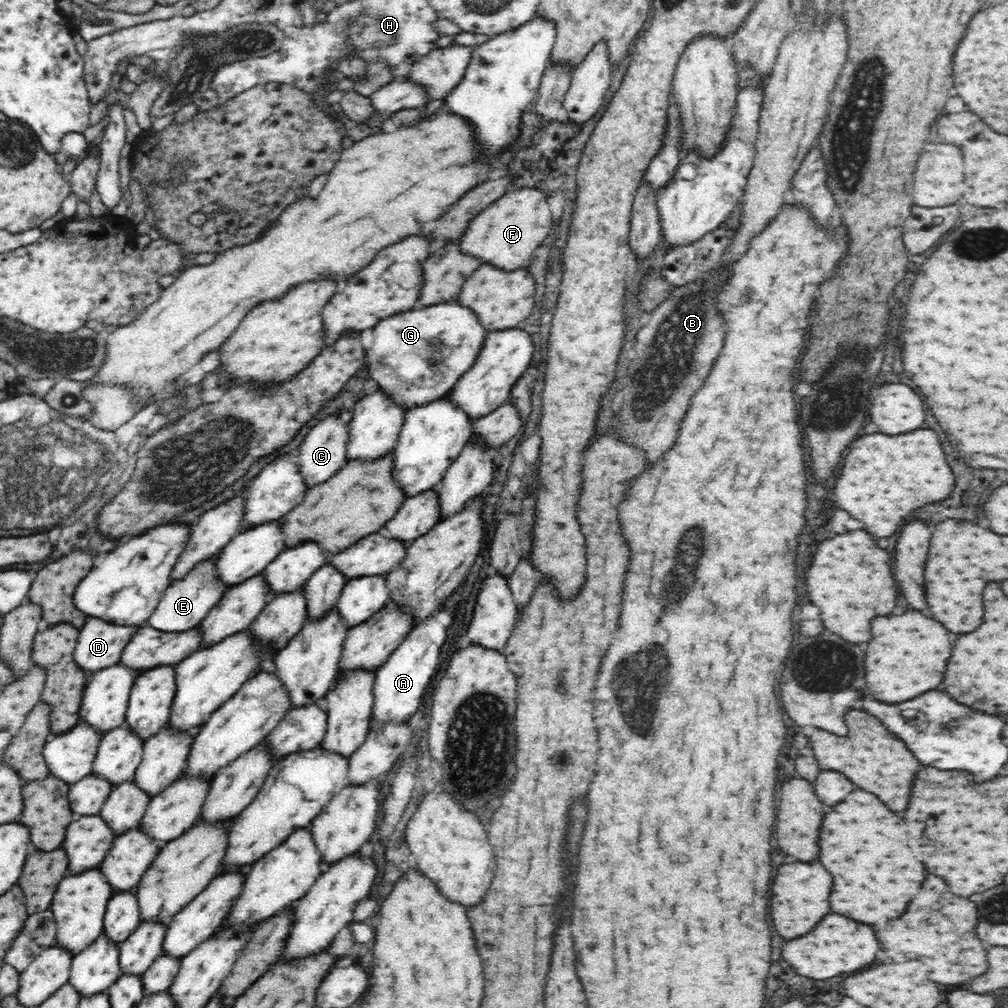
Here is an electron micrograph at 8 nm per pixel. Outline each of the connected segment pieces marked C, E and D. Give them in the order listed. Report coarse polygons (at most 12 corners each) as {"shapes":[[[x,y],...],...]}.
{"shapes":[[[326,416],[296,457],[306,486],[322,484],[347,462],[349,423]],[[216,555],[164,590],[146,624],[162,632],[199,626],[228,586]],[[90,616],[73,652],[86,674],[118,665],[140,626]]]}

